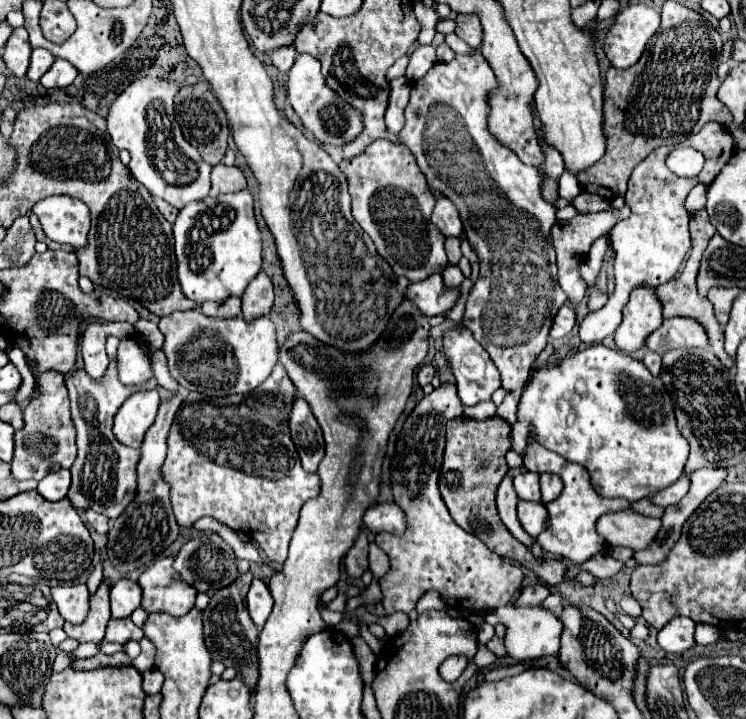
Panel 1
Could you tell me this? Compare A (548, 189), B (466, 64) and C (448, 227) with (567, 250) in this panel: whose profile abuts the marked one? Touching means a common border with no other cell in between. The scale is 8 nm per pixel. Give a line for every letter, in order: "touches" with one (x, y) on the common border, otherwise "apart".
A: apart
B: touches (556, 264)
C: apart

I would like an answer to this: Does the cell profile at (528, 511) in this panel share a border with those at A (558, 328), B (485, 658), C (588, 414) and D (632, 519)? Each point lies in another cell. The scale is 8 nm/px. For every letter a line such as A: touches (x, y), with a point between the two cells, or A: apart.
A: apart
B: apart
C: apart
D: apart

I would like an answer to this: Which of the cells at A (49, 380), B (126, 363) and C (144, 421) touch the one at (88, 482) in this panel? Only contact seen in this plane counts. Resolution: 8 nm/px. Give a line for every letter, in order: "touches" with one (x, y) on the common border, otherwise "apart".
A: touches (72, 420)
B: touches (125, 382)
C: touches (116, 413)

